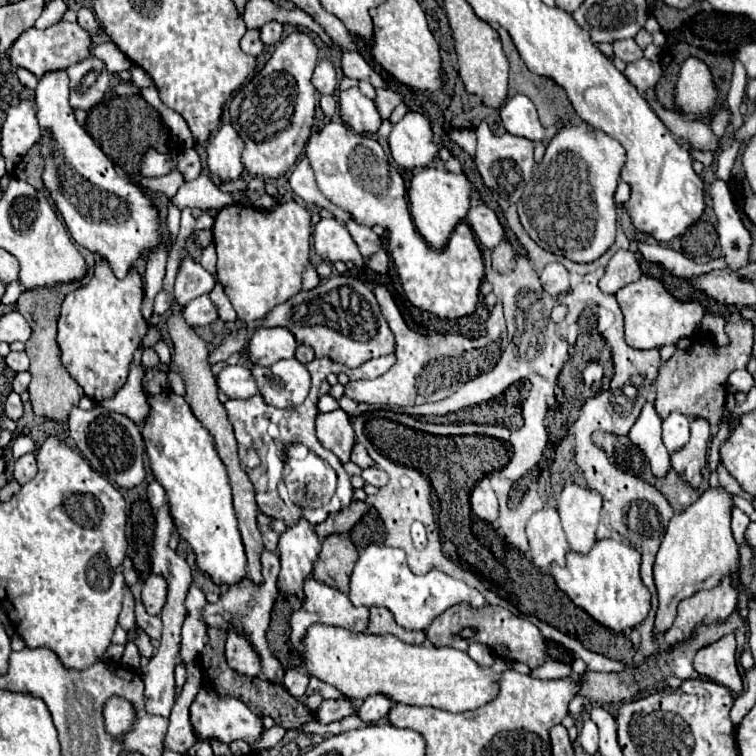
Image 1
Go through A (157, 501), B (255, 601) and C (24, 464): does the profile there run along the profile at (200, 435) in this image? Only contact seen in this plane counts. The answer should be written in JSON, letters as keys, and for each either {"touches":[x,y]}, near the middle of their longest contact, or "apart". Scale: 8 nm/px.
{"A":{"touches":[163,488]},"B":{"touches":[238,583]},"C":"apart"}

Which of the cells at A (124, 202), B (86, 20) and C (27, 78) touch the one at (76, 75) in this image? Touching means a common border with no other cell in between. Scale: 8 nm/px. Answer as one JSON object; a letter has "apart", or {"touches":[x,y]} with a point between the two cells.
{"A":{"touches":[69,90]},"B":"apart","C":"apart"}

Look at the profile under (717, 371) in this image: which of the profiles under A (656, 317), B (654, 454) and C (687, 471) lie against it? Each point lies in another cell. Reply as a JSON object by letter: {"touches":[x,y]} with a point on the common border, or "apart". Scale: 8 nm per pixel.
{"A":{"touches":[686,337]},"B":{"touches":[656,411]},"C":{"touches":[705,420]}}

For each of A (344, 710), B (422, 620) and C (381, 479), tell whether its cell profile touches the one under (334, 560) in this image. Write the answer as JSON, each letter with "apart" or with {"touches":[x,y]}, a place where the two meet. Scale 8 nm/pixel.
{"A":"apart","B":{"touches":[352,572]},"C":"apart"}

